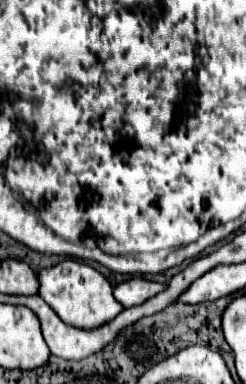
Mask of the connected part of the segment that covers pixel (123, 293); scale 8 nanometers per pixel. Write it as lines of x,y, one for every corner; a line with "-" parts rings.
133,277
133,279
123,281
123,283
119,283
115,287
115,299
123,307
135,307
135,305
141,305
147,299
155,297
161,291
165,291
165,285
163,283
147,281
143,277

